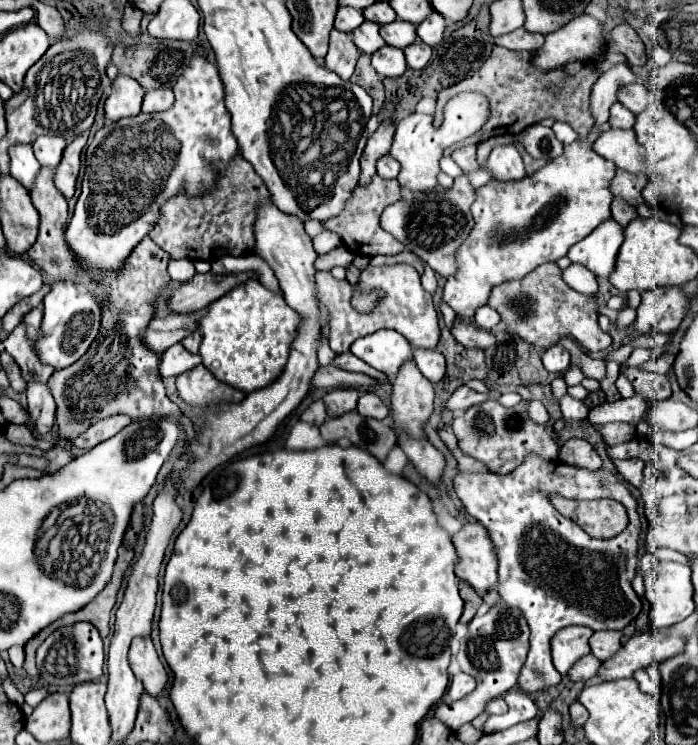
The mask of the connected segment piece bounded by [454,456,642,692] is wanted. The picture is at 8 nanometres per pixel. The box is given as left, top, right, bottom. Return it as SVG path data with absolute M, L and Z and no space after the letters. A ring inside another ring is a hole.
M528 456L522 466L506 476L460 472L454 478L454 488L468 514L486 526L496 546L498 594L508 606L522 610L532 630L532 646L518 678L518 686L524 692L542 692L560 682L562 676L552 666L550 638L560 628L570 626L570 604L604 622L606 630L624 630L640 614L642 602L630 586L636 574L640 520L636 500L616 474L604 468L592 472L560 460L548 462L540 456ZM550 494L574 500L618 500L624 504L630 524L610 540L590 538L576 522L564 518L552 506Z

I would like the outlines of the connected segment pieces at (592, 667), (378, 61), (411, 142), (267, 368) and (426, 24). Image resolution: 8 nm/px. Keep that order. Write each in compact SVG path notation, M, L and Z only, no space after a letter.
M592 654L582 656L582 658L574 664L574 668L570 668L568 678L570 678L572 682L588 682L588 680L592 680L592 678L598 674L598 668L600 668L600 660L598 660L598 658L594 658Z
M382 46L380 50L376 50L372 54L372 66L380 76L388 76L388 78L398 78L406 72L406 60L404 60L404 52L400 48L392 48L392 46Z
M478 92L456 94L444 108L444 124L440 128L434 128L432 118L426 114L414 112L408 118L404 118L396 126L396 134L394 134L394 142L392 142L392 150L390 150L390 154L402 166L402 170L398 174L398 182L402 186L408 186L410 190L418 190L418 192L436 190L436 186L438 186L436 176L440 172L438 162L442 158L442 152L448 146L476 134L486 124L488 118L490 118L490 104L488 104L486 96L482 96Z
M248 280L206 308L206 316L200 320L202 364L220 382L242 392L266 388L282 374L300 322L298 312L280 294L270 292L258 280Z
M432 12L416 30L418 30L418 36L422 42L436 46L442 40L444 28L446 28L446 22L442 20L442 16L438 12Z

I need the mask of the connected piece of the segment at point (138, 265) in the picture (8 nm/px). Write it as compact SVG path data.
M146 236L126 258L122 272L106 276L102 284L98 284L100 296L104 296L108 302L102 304L102 326L96 340L82 356L82 360L64 370L56 370L48 380L48 388L58 406L56 424L60 440L74 440L94 422L114 414L126 414L132 420L170 416L182 426L186 442L196 438L192 420L184 416L184 412L164 392L158 370L160 356L142 344L142 332L154 318L154 304L162 290L172 282L166 270L168 262L170 254Z

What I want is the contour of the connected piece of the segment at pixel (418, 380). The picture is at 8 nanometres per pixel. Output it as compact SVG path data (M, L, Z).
M414 360L406 362L398 376L394 378L394 384L392 384L392 416L394 416L394 424L410 434L410 438L428 438L426 432L424 432L424 426L426 422L430 420L432 412L434 412L434 386L430 384L428 378L424 378L424 374L418 370L418 366L414 364Z

